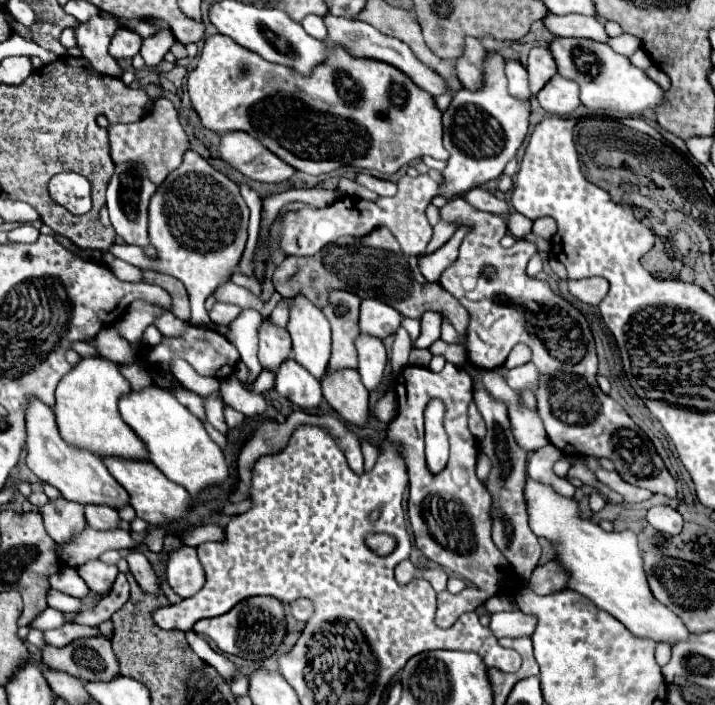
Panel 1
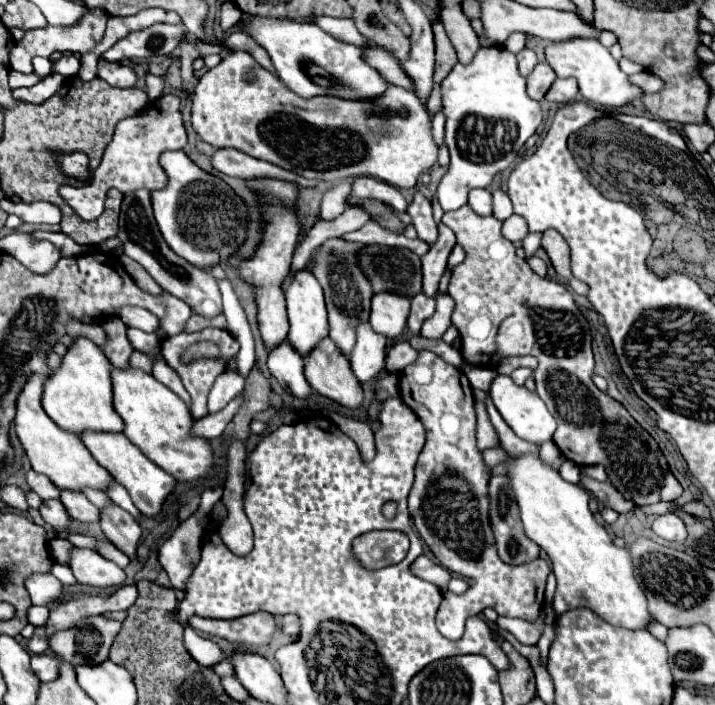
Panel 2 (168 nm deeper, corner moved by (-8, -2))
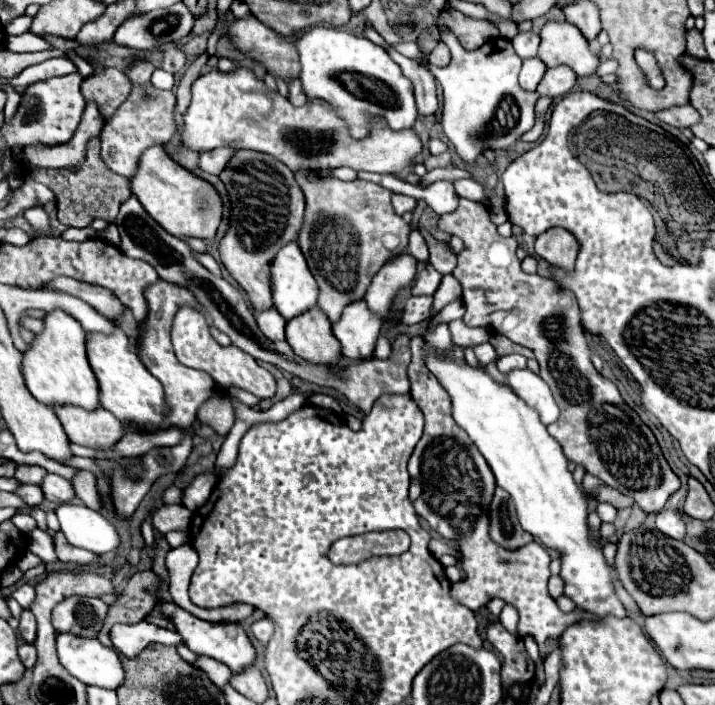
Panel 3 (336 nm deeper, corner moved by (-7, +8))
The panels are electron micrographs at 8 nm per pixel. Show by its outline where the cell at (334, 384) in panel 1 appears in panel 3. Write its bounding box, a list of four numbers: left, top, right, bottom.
[286,308,340,362]

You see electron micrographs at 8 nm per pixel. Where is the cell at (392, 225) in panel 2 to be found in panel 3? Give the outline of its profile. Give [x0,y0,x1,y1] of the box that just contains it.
[294,170,410,322]

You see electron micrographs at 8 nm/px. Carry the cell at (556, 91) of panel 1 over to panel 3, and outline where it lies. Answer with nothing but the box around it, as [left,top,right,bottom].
[538,66,576,96]

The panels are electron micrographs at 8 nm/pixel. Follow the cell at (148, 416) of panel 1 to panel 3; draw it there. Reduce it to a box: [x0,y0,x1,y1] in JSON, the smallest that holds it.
[86,330,168,426]

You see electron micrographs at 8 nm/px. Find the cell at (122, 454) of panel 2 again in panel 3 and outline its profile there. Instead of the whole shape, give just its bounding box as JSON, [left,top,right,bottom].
[54,404,124,448]

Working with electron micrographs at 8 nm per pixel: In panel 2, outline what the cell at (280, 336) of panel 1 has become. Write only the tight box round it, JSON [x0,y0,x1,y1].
[239,180,299,354]

